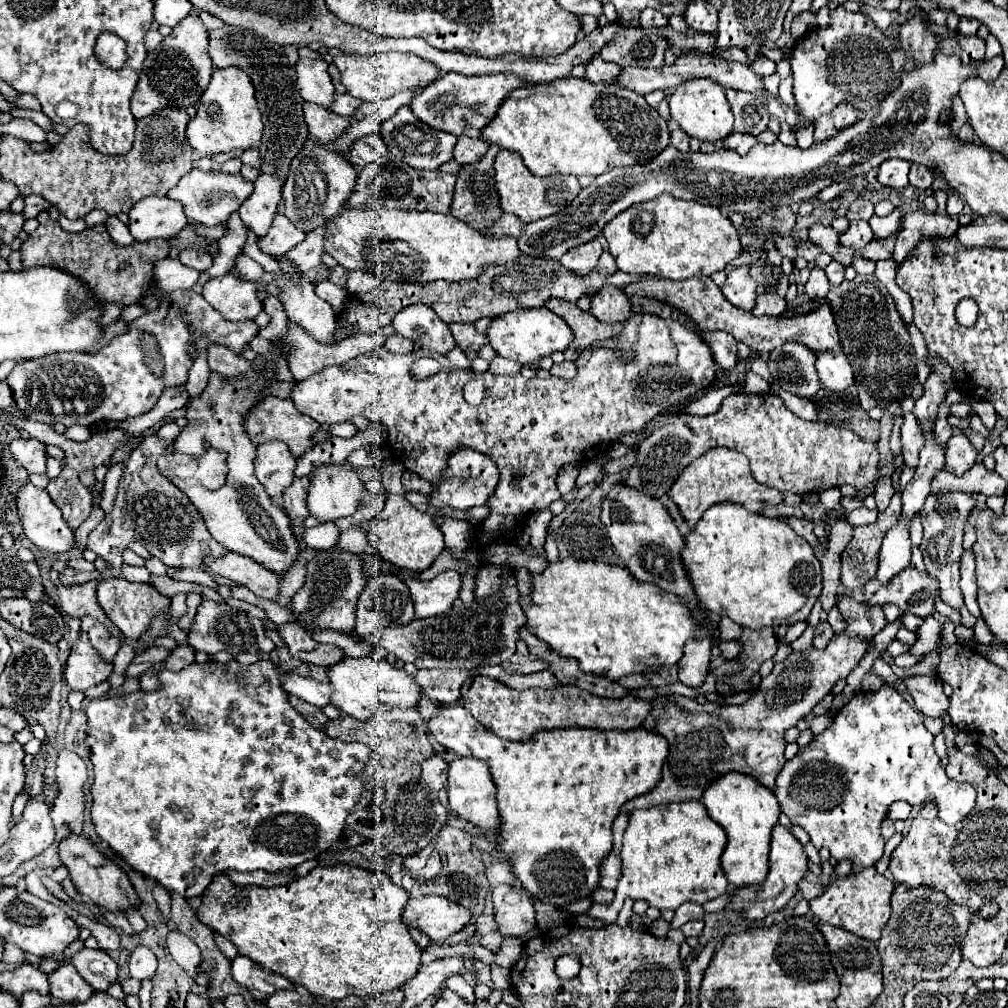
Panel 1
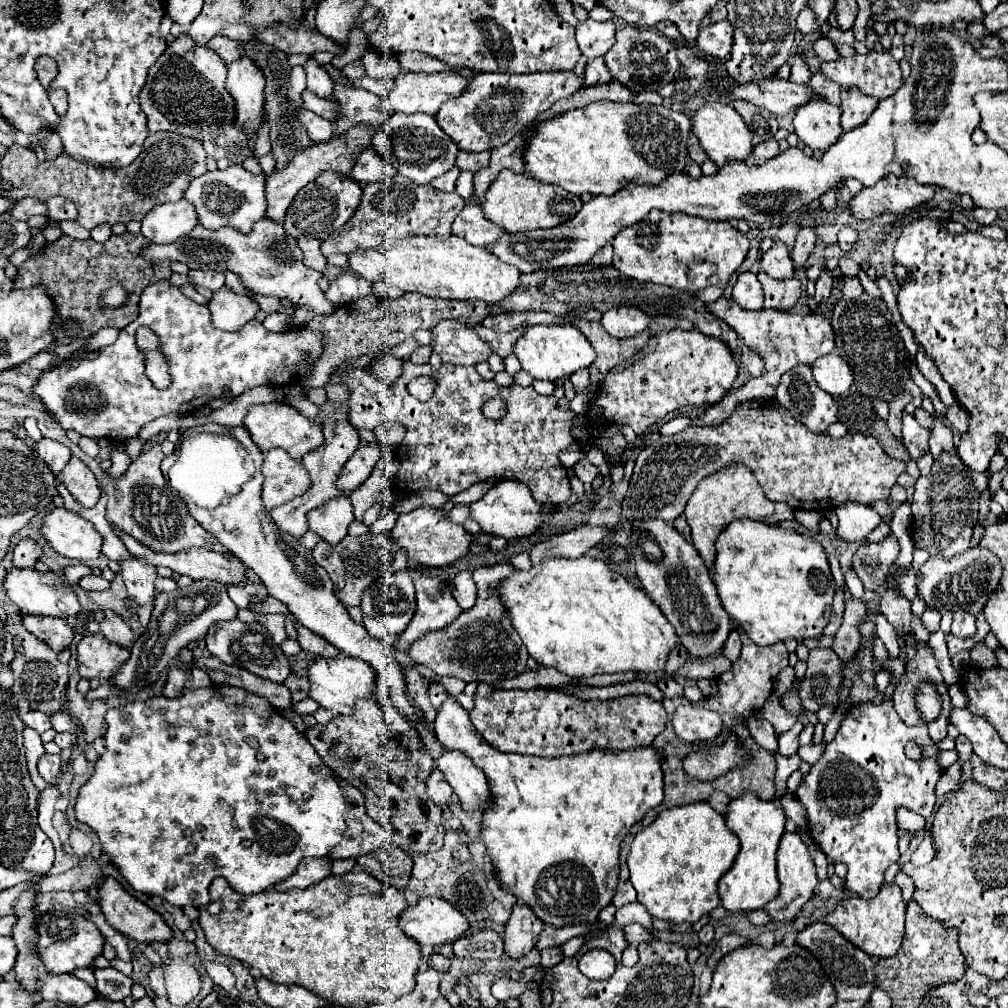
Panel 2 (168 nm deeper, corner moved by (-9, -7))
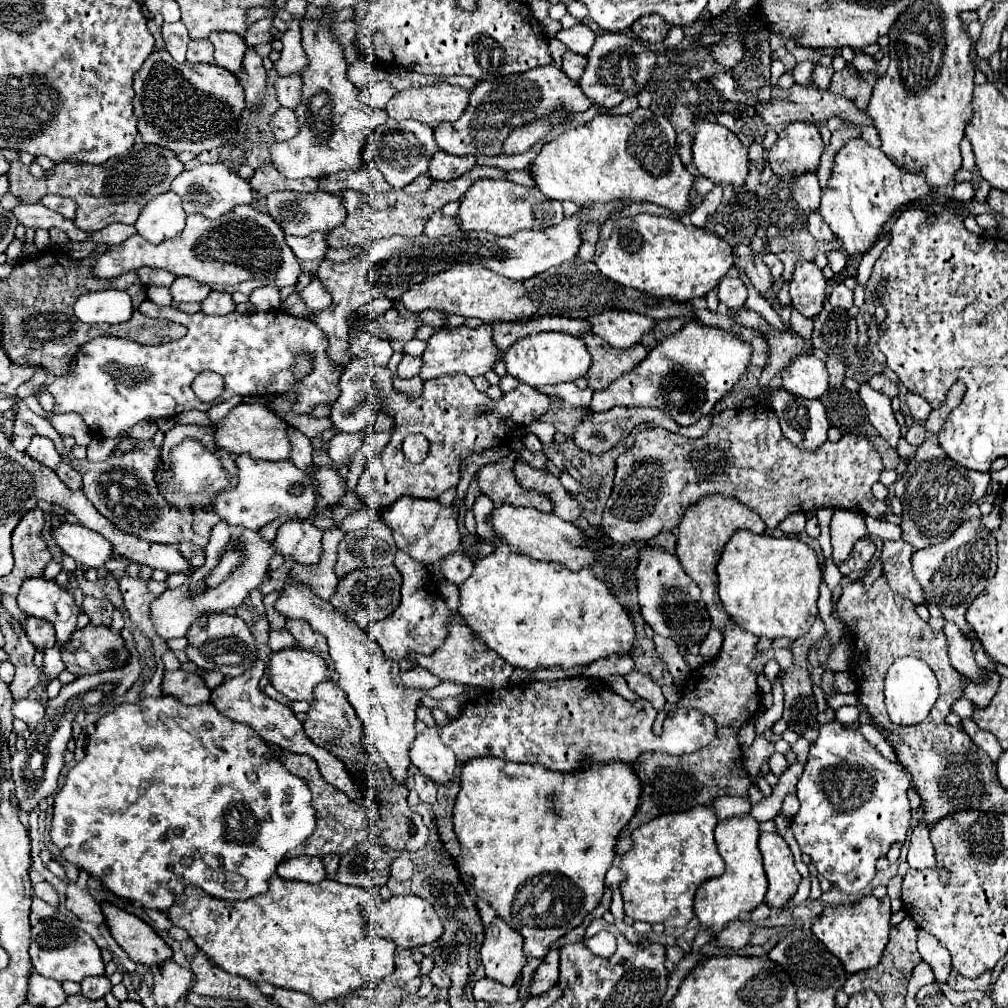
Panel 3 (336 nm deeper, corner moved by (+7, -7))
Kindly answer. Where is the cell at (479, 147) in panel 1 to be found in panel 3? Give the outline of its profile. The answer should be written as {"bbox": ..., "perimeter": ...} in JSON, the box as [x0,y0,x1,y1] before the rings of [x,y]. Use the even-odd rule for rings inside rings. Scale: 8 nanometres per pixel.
{"bbox":[428,151,476,181],"perimeter":[[[436,151],[436,155],[432,157],[432,167],[430,167],[428,175],[432,179],[446,179],[448,181],[448,179],[456,179],[456,177],[464,175],[474,165],[476,165],[474,155],[456,157],[456,155],[448,155],[444,151]]]}

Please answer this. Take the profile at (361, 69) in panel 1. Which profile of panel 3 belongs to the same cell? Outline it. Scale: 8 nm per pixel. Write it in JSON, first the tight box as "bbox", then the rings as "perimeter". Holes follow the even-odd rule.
{"bbox":[386,83,468,127],"perimeter":[[[448,83],[420,85],[398,91],[386,105],[390,119],[418,119],[436,127],[442,121],[456,121],[468,105],[468,91]]]}

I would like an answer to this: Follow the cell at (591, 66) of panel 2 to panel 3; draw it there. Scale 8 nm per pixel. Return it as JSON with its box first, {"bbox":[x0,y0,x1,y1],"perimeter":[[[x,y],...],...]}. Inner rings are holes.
{"bbox":[562,51,586,83],"perimeter":[[[566,51],[564,53],[564,57],[562,57],[562,71],[574,83],[578,83],[580,75],[584,73],[584,67],[586,67],[586,57],[584,55],[578,55],[578,53],[572,53],[572,51]]]}

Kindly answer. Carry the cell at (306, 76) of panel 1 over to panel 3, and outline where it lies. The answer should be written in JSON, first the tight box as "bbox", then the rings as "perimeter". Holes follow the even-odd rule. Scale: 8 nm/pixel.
{"bbox":[274,19,308,75],"perimeter":[[[294,19],[288,23],[288,31],[282,35],[282,51],[274,69],[278,75],[302,75],[308,67],[308,57],[300,43],[300,21]]]}

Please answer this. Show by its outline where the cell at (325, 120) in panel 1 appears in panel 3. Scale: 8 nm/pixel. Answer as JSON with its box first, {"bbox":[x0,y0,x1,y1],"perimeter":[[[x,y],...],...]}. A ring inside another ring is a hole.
{"bbox":[270,107,300,141],"perimeter":[[[286,107],[278,109],[278,113],[270,121],[270,127],[272,127],[272,133],[274,133],[276,141],[286,141],[286,139],[292,139],[294,135],[300,133],[296,113],[292,109],[286,109]]]}

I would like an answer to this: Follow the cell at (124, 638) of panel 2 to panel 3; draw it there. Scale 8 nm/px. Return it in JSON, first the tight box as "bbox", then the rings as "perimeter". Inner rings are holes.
{"bbox":[84,597,114,627],"perimeter":[[[84,597],[84,611],[90,617],[92,625],[106,625],[106,627],[110,627],[114,607],[106,599]]]}

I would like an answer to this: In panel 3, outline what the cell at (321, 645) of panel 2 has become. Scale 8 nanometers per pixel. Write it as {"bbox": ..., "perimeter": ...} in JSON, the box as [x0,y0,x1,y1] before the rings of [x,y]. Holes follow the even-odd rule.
{"bbox":[284,619,328,653],"perimeter":[[[290,619],[290,621],[286,621],[284,629],[292,633],[292,637],[296,639],[296,647],[306,649],[306,651],[316,651],[316,653],[320,653],[320,651],[326,653],[328,651],[328,645],[324,643],[324,637],[316,635],[304,621]]]}

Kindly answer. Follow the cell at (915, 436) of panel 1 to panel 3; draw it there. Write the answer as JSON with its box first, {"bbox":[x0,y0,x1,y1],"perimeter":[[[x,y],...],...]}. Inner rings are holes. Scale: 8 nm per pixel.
{"bbox":[860,383,902,447],"perimeter":[[[862,383],[862,387],[860,387],[860,399],[864,401],[868,419],[876,427],[880,437],[886,439],[890,447],[896,447],[902,433],[900,433],[900,425],[894,417],[894,411],[890,407],[890,399],[886,395],[882,395],[880,391],[874,391],[866,383]]]}

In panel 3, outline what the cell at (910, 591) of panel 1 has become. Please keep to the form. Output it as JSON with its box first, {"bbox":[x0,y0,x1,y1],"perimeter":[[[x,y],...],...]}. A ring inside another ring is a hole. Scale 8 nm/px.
{"bbox":[912,519,996,633],"perimeter":[[[980,519],[966,521],[954,531],[950,539],[916,551],[912,555],[912,573],[924,589],[926,603],[938,605],[944,619],[954,621],[964,633],[968,633],[972,627],[964,619],[966,609],[988,585],[988,579],[996,573],[996,541],[980,523]]]}

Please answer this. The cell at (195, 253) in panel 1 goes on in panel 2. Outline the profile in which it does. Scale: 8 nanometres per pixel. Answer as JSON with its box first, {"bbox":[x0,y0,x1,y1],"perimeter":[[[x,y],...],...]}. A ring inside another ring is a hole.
{"bbox":[188,271,224,293],"perimeter":[[[188,271],[188,277],[194,287],[206,287],[212,293],[224,287],[224,273],[218,271]]]}

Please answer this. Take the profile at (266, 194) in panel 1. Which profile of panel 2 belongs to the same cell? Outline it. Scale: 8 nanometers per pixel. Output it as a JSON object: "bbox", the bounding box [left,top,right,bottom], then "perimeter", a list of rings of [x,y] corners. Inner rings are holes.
{"bbox":[266,127,376,223],"perimeter":[[[352,127],[352,131],[348,131],[348,135],[344,137],[336,137],[330,139],[326,143],[318,143],[310,149],[304,149],[300,153],[294,155],[294,159],[284,167],[284,169],[276,169],[272,175],[268,175],[268,183],[266,183],[266,201],[268,201],[268,209],[266,209],[266,217],[282,223],[284,221],[284,213],[288,209],[288,205],[292,203],[292,199],[296,197],[296,193],[306,187],[310,181],[316,181],[316,177],[320,175],[320,171],[334,171],[342,177],[350,175],[356,157],[370,147],[372,137],[374,137],[376,129],[368,129],[368,127]]]}

